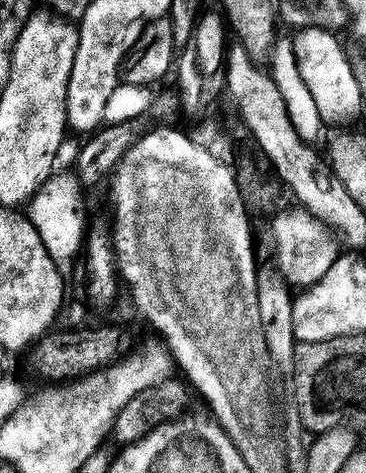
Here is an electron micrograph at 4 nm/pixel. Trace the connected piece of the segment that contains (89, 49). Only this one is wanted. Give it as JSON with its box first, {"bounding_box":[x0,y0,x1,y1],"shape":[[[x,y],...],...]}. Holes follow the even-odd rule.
{"bounding_box":[67,17,150,135],"shape":[[[142,17],[132,21],[118,21],[118,19],[90,19],[80,20],[81,36],[79,49],[76,51],[74,69],[71,71],[71,81],[68,86],[67,115],[71,132],[92,135],[100,131],[109,116],[109,101],[114,91],[122,83],[122,61],[117,47],[122,47],[123,54],[129,54],[150,29],[150,22]],[[106,31],[107,39],[102,41],[100,35]]]}

